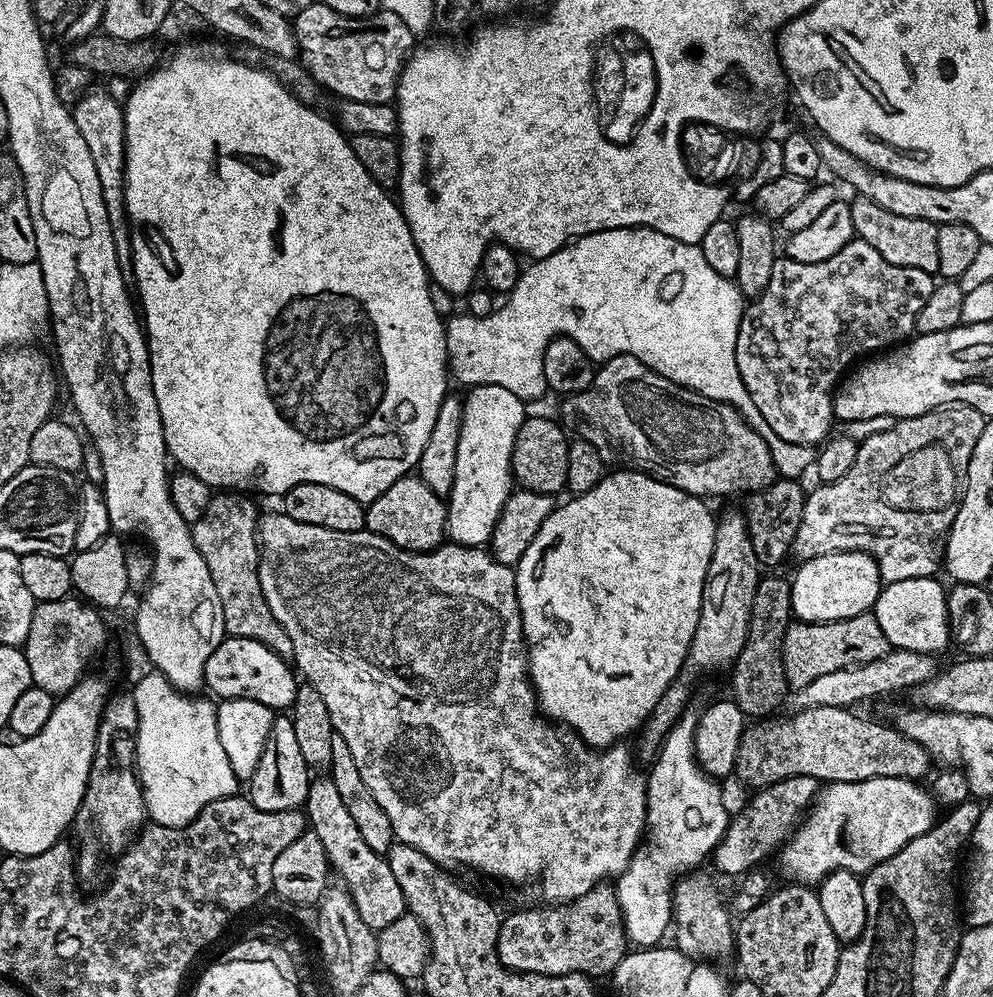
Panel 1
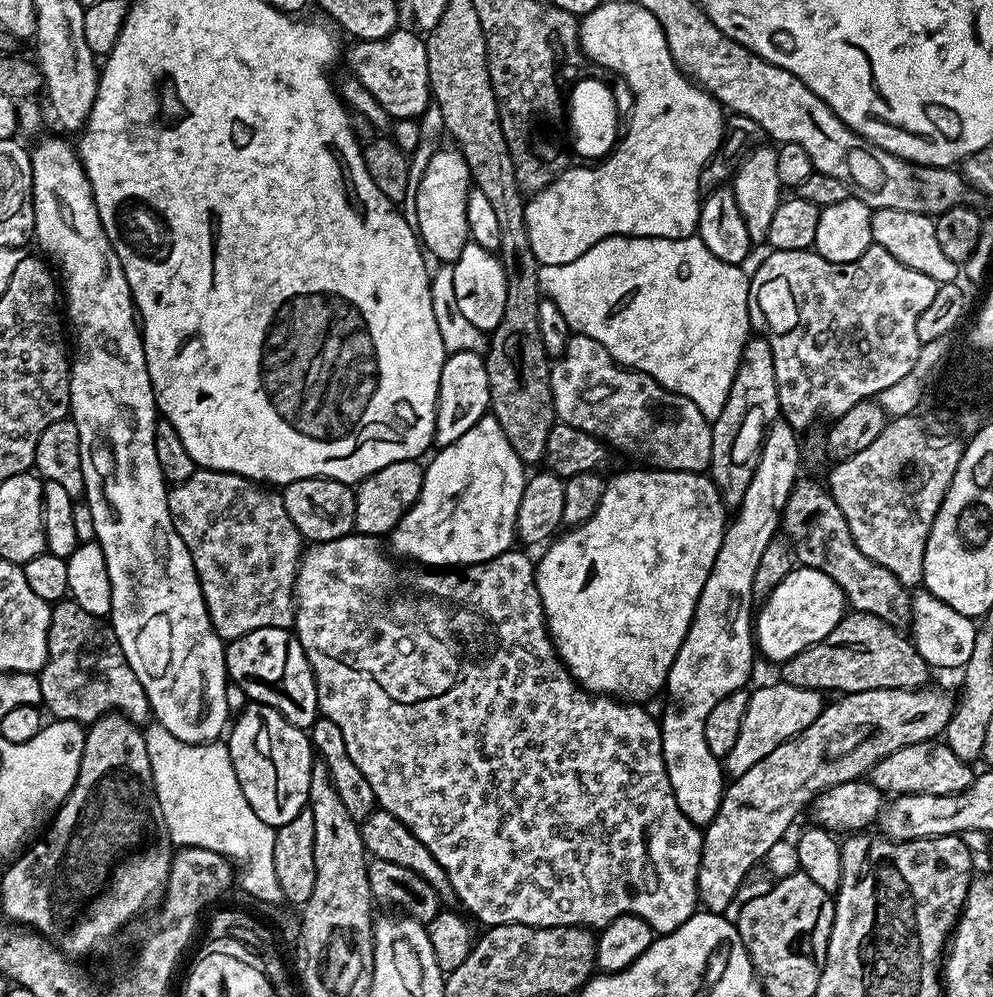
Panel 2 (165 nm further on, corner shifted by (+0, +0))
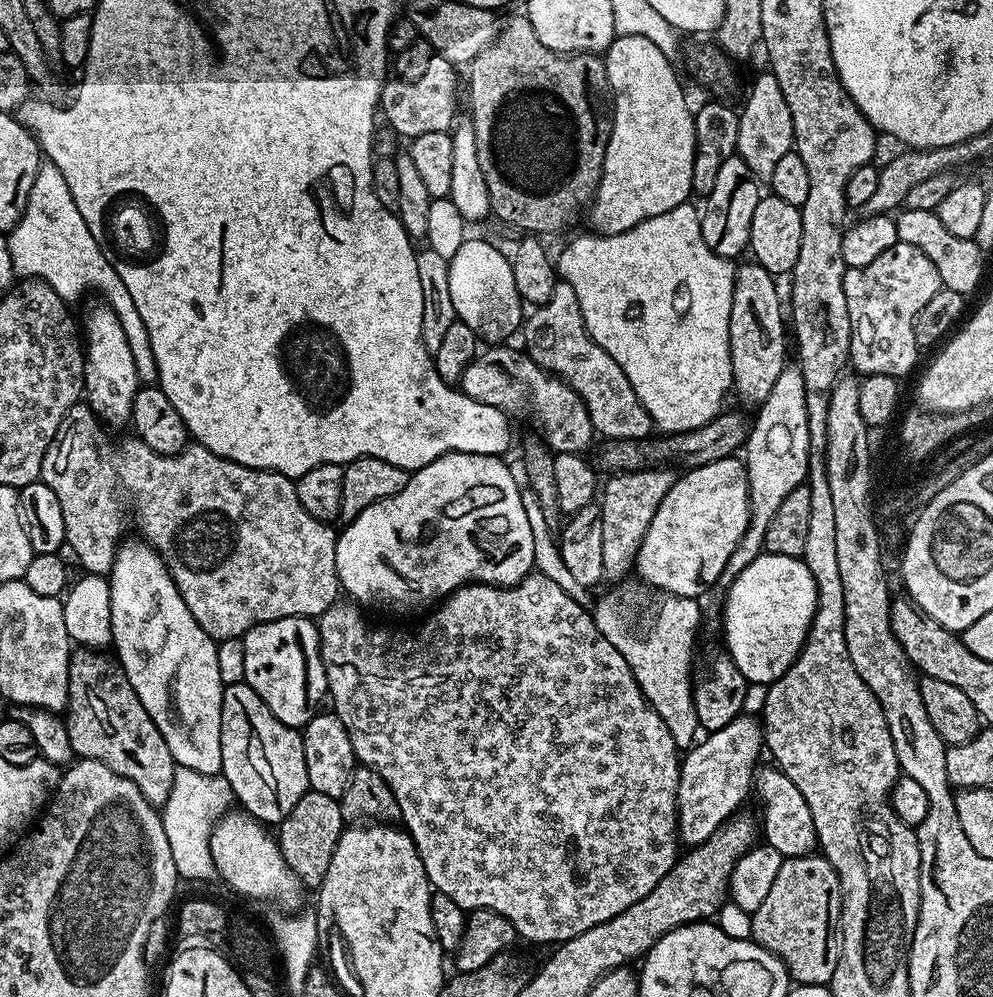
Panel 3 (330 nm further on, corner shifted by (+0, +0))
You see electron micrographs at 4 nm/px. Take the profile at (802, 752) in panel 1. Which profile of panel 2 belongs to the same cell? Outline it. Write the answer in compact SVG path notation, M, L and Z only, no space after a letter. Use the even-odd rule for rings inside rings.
M939 739L914 742L886 754L870 771L873 786L879 792L905 796L906 794L954 794L965 792L974 779L973 765L958 758L947 744Z

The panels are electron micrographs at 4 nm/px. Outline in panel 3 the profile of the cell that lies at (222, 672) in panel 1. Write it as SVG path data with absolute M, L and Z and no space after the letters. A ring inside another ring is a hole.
M307 616L282 618L254 626L242 639L246 650L243 683L249 684L258 698L270 706L274 718L291 728L303 729L321 707L320 699L328 696L317 621Z

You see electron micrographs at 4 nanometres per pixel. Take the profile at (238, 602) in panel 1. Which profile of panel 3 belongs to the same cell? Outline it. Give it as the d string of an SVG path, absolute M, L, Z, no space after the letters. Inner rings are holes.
M87 403L75 404L46 450L40 471L40 479L58 494L66 521L67 547L72 547L85 573L108 576L112 571L118 541L125 535L124 512L116 497L116 488L121 488L132 499L136 524L144 531L143 539L159 552L186 606L190 606L190 614L213 640L243 637L254 626L291 616L319 618L331 604L337 603L336 595L342 592L336 569L337 529L314 518L298 502L293 477L242 466L195 442L178 455L167 456L150 450L138 438L112 440L107 431L111 432Z

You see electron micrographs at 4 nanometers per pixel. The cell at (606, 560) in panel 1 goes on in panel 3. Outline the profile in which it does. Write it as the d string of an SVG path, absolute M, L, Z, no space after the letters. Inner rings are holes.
M727 456L718 462L710 462L706 466L689 468L672 486L669 493L658 506L646 530L645 538L637 551L634 572L640 575L652 588L661 588L661 593L669 596L703 597L703 592L713 583L719 581L726 562L730 562L730 554L734 554L734 546L748 532L750 518L750 502L748 501L748 470L743 459Z

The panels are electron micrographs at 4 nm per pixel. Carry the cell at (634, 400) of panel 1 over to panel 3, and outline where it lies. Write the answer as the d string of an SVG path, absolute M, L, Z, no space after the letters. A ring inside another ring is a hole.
M557 282L552 297L545 304L533 307L527 313L522 325L523 334L526 355L538 366L545 368L547 372L566 381L578 393L590 414L590 422L601 437L604 436L609 441L615 442L617 440L642 440L653 435L654 425L650 414L638 400L634 386L630 386L630 378L622 374L622 366L618 366L618 362L614 362L614 358L610 358L610 354L606 354L606 350L602 350L602 346L598 346L598 342L594 342L594 338L586 330L582 310L574 294L574 286Z

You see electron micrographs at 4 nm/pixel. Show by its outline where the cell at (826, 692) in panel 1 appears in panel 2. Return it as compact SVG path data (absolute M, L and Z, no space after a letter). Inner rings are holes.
M783 682L775 683L768 684L749 695L746 714L742 718L742 728L738 730L738 738L726 757L726 772L729 777L735 778L746 774L746 770L750 770L754 762L766 758L770 750L786 742L791 736L797 736L802 730L806 730L806 726L810 726L810 722L814 722L814 718L822 714L826 703L823 691L790 686Z

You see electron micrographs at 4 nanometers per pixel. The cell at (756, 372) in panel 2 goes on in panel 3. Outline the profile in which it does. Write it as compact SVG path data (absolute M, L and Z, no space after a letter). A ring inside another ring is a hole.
M749 262L749 264L740 264L736 270L736 277L734 278L734 298L730 306L730 358L732 359L732 388L734 392L740 395L740 400L744 404L752 404L751 406L759 406L764 403L764 399L770 394L770 390L774 390L774 382L778 382L778 374L782 374L782 370L786 366L787 356L790 356L790 340L786 335L786 312L780 309L780 292L776 289L778 284L777 277L772 273L767 272L761 264Z

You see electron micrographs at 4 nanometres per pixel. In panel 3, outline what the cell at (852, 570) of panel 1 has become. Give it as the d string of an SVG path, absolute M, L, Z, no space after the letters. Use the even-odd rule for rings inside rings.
M764 552L742 574L732 579L728 597L724 600L724 644L728 647L727 655L742 670L749 685L767 686L773 684L798 658L804 648L804 639L812 625L818 602L818 590L814 584L814 574L805 566L803 559L782 554Z

